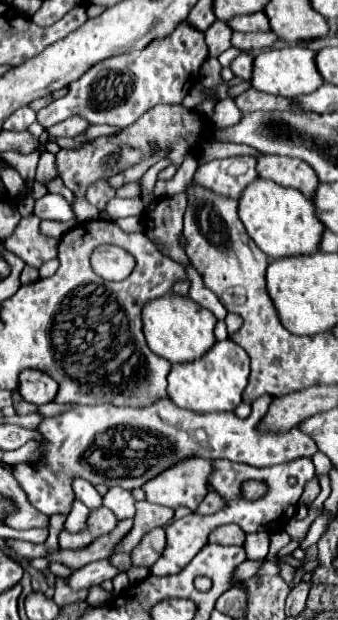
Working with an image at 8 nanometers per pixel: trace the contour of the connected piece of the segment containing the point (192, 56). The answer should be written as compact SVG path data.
M180 22L176 30L164 38L156 38L136 54L122 54L106 58L86 70L76 82L68 84L68 94L54 100L38 112L38 122L50 128L70 116L82 116L90 124L110 124L126 128L140 118L146 110L158 104L180 104L192 86L200 80L200 66L208 58L204 32L192 30L188 22Z

